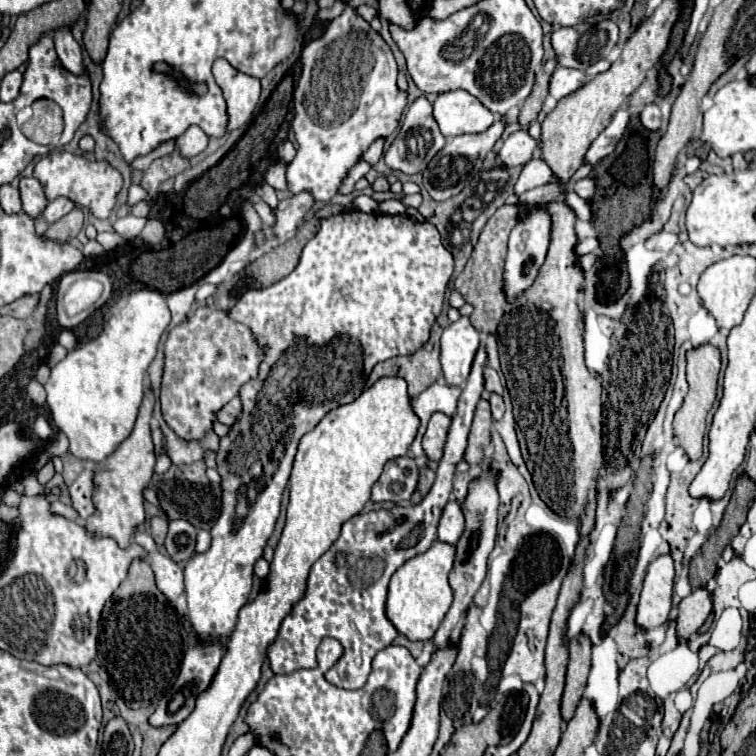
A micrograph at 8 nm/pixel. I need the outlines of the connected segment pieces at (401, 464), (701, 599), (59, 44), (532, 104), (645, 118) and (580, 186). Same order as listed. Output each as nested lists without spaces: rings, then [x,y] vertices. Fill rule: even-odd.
[[[397,457],[391,459],[379,481],[373,487],[373,501],[391,501],[391,503],[401,503],[409,501],[419,479],[419,469],[411,457]]]
[[[695,589],[679,603],[677,615],[677,635],[689,639],[711,613],[711,595],[707,589]]]
[[[59,27],[53,33],[53,41],[55,41],[55,49],[57,55],[63,63],[65,69],[69,69],[71,73],[83,73],[83,55],[81,55],[81,45],[73,39],[71,35],[71,27]]]
[[[549,59],[541,65],[541,69],[537,71],[537,77],[535,77],[535,85],[533,85],[533,91],[531,95],[527,97],[527,101],[523,103],[521,111],[519,111],[519,125],[521,127],[527,127],[531,121],[537,119],[541,107],[543,107],[543,101],[547,97],[547,91],[549,91],[549,79],[551,79],[551,73],[555,71],[555,65],[557,61],[555,59]]]
[[[649,103],[649,105],[643,109],[643,113],[641,113],[641,123],[643,123],[647,129],[657,131],[657,129],[661,127],[661,109],[659,109],[659,105]]]
[[[585,177],[585,179],[579,179],[577,183],[575,183],[575,187],[573,187],[573,191],[581,197],[581,199],[591,199],[593,197],[593,193],[595,193],[595,181],[593,179],[589,179],[589,177]]]

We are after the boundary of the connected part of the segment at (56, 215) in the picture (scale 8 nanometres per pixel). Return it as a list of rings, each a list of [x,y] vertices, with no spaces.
[[[57,197],[57,199],[49,201],[49,205],[47,205],[47,209],[45,209],[43,217],[45,217],[45,221],[47,221],[47,223],[55,223],[55,221],[57,221],[57,219],[61,219],[63,215],[67,215],[73,207],[75,207],[75,205],[73,205],[73,201],[69,201],[67,197]]]

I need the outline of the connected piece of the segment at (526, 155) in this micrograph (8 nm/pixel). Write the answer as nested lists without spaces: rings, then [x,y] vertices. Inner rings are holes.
[[[521,129],[517,133],[511,133],[505,139],[505,143],[503,143],[501,151],[499,151],[499,157],[509,167],[513,167],[513,165],[525,165],[527,161],[531,161],[533,151],[537,149],[537,145],[539,145],[539,141],[533,139],[527,133],[527,129]]]

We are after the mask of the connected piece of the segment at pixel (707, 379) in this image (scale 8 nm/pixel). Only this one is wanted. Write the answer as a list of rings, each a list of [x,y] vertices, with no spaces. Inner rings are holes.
[[[701,345],[697,349],[687,351],[687,383],[689,393],[681,405],[681,409],[675,413],[673,419],[673,431],[679,439],[679,445],[685,449],[687,457],[697,461],[703,453],[703,435],[705,435],[705,417],[715,401],[715,389],[717,389],[717,375],[719,375],[719,349],[713,345]]]

